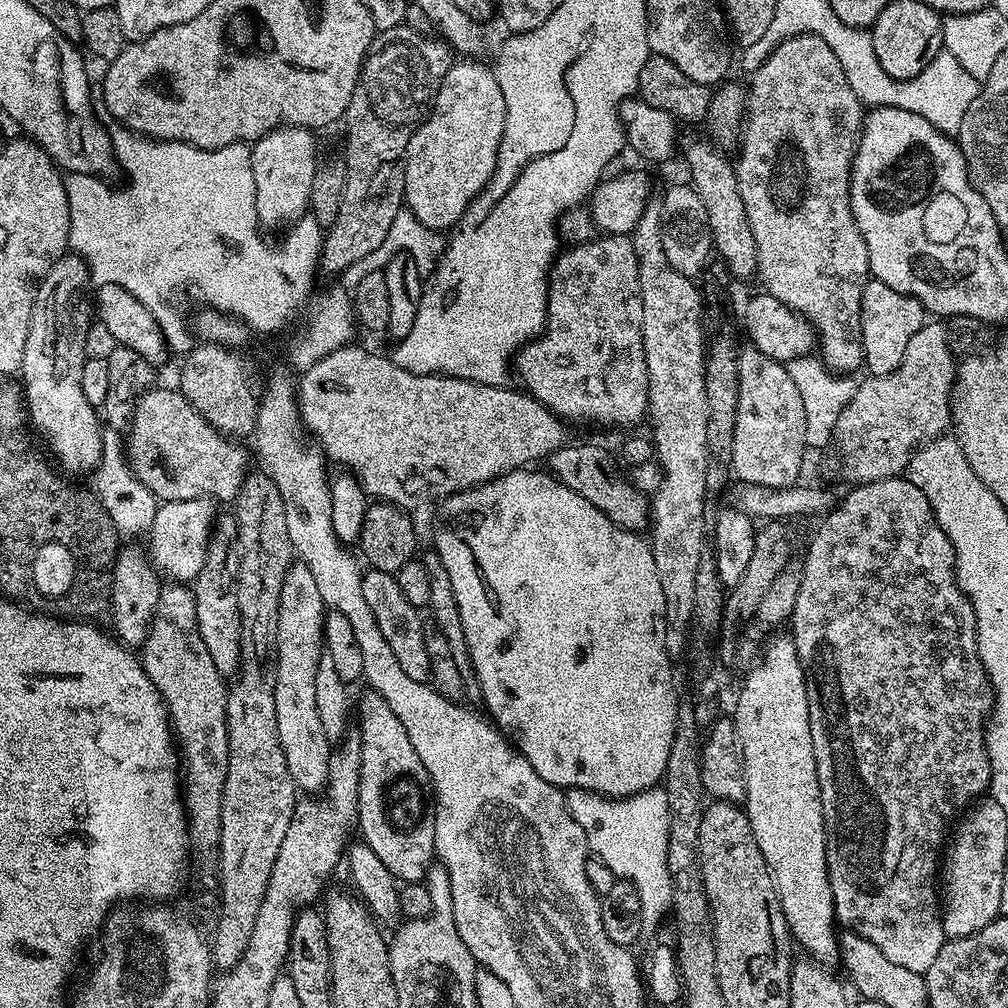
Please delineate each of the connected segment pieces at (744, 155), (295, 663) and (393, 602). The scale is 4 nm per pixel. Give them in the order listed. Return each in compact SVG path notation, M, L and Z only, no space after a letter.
M805 34L791 36L790 39L782 41L762 62L762 66L758 66L758 70L751 73L750 80L752 85L749 83L746 88L746 115L738 145L740 157L735 157L734 167L740 183L742 202L746 205L746 218L750 218L750 230L754 230L754 246L758 246L756 276L764 283L763 291L767 295L778 298L778 302L782 302L798 315L804 316L812 324L818 341L818 356L825 367L836 374L855 373L855 368L864 364L860 307L870 273L866 238L862 238L862 230L858 230L858 222L854 222L854 214L850 206L848 179L852 173L852 158L856 145L860 143L860 133L866 115L865 105L860 103L858 94L854 94L846 78L846 70L842 70L842 62L838 62L838 54L834 54L834 50L830 50L830 46L826 46L826 42L822 42L822 38L817 36Z
M296 562L286 574L286 582L282 582L282 594L278 602L278 634L276 635L276 685L274 686L274 710L278 722L278 738L282 746L282 754L286 754L286 766L294 778L297 789L304 794L316 794L328 782L328 763L334 748L322 730L322 718L318 718L318 710L314 702L314 677L318 674L318 666L324 651L324 618L326 609L322 602L322 594L318 594L318 585L306 565Z
M368 568L362 578L362 594L378 622L378 627L382 629L382 638L386 638L386 646L390 646L394 658L398 658L398 666L402 666L402 671L409 678L414 678L414 682L429 683L432 675L430 654L426 654L424 641L426 624L425 621L420 621L421 613L414 606L410 606L410 602L406 602L406 594L402 594L395 575L377 568Z

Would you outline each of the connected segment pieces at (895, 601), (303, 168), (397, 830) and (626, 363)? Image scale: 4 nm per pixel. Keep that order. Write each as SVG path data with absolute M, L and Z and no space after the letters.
M903 475L858 484L848 490L836 507L823 517L824 521L817 526L808 544L804 569L798 572L797 600L790 617L790 635L798 650L800 665L804 667L810 742L814 746L814 762L818 770L826 834L826 862L837 921L847 931L866 938L866 942L874 942L874 946L878 946L878 950L882 950L890 962L905 970L923 974L930 970L934 958L938 958L938 950L942 950L946 939L944 927L940 925L942 904L938 899L938 865L942 860L946 833L958 813L967 809L977 798L983 797L992 783L984 729L986 717L994 704L994 693L984 667L978 662L973 663L970 656L968 661L964 653L964 644L972 646L976 642L974 610L958 586L952 543L946 538L942 526L938 526L926 494L922 494L922 490L918 490L918 486L914 486L914 482Z
M273 128L251 145L256 216L265 229L291 226L309 211L310 186L318 167L313 129Z
M368 690L360 700L360 789L358 790L358 832L361 832L363 843L378 854L382 866L390 870L397 881L404 884L415 884L423 881L428 869L434 863L436 847L434 846L434 822L436 810L432 782L428 778L426 766L422 766L422 758L418 758L418 750L410 742L410 734L406 734L406 726L398 722L398 714L386 706L386 698L382 694Z
M601 235L585 244L571 245L561 251L553 259L548 274L548 316L544 319L544 330L539 336L528 341L517 351L514 357L514 372L520 375L523 391L542 402L552 413L565 422L581 420L584 424L601 424L604 428L628 428L640 419L645 419L648 410L648 371L646 370L646 354L642 342L642 298L640 297L640 279L638 278L638 262L632 255L632 242L628 236Z

